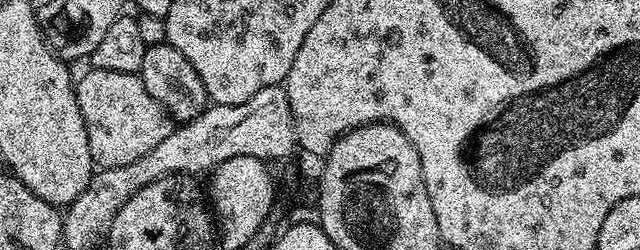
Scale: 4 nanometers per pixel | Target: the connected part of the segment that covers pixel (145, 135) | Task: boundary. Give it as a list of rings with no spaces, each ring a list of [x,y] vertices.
[[[88,69],[84,76],[75,80],[78,109],[82,109],[82,121],[86,125],[86,133],[90,141],[90,153],[93,164],[97,168],[126,166],[140,157],[145,157],[159,145],[166,141],[166,137],[174,130],[174,120],[164,112],[162,105],[146,93],[146,85],[142,85],[139,74],[107,72],[106,69]]]

